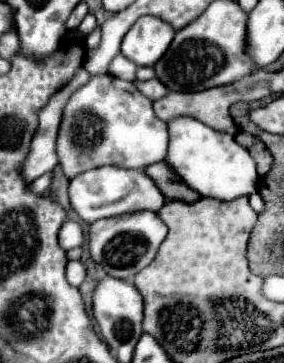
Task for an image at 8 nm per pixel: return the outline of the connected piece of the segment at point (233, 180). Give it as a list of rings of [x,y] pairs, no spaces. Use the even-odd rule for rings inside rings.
[[[174,118],[168,122],[170,146],[166,162],[180,174],[182,182],[196,190],[200,196],[218,198],[222,202],[236,200],[240,196],[254,194],[258,190],[256,164],[246,148],[224,132],[216,132],[210,126],[194,118]]]

